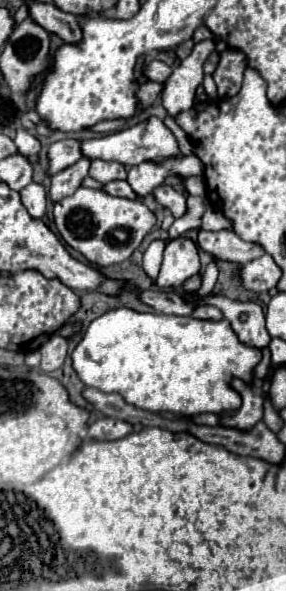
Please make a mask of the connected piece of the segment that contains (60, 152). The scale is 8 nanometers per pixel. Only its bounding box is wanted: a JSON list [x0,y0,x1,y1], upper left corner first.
[48,138,82,176]

